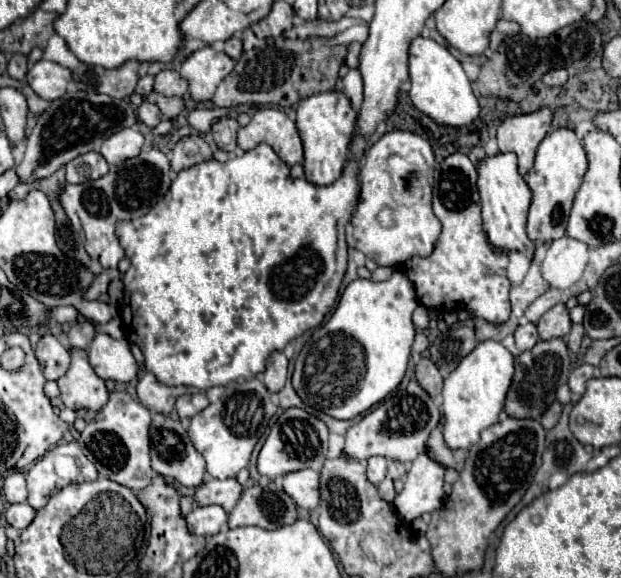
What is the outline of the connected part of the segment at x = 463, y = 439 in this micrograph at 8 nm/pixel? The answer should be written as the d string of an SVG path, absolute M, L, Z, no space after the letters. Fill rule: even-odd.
M485 340L479 342L475 350L449 374L443 386L443 436L449 448L471 448L479 442L479 432L499 420L503 400L513 378L513 366L515 358L501 342Z

